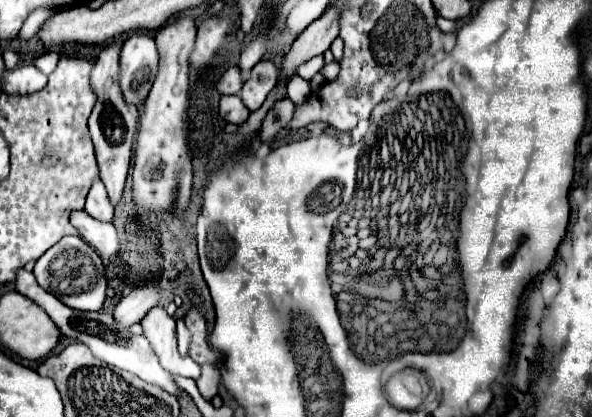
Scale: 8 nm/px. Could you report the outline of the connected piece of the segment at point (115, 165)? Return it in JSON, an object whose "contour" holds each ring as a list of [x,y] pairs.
{"contour":[[[121,41],[105,47],[101,55],[95,61],[95,67],[91,71],[91,87],[97,95],[97,103],[93,107],[93,113],[89,117],[89,131],[95,145],[95,157],[99,165],[99,177],[107,187],[109,199],[115,205],[121,199],[129,163],[133,157],[133,139],[137,133],[137,121],[139,121],[139,109],[135,105],[125,103],[121,89],[117,85],[117,71],[119,71],[119,53],[121,53]]]}

